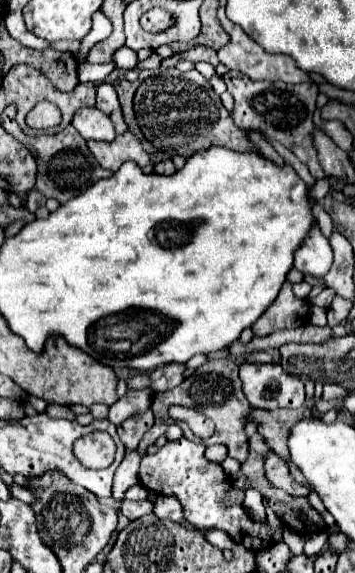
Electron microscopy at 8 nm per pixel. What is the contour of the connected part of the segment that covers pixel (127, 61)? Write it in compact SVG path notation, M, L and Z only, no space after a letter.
M122 47L122 49L118 49L116 51L116 55L114 55L114 63L116 63L116 67L120 67L120 69L136 69L136 51L132 51L132 49L128 49L128 47Z

